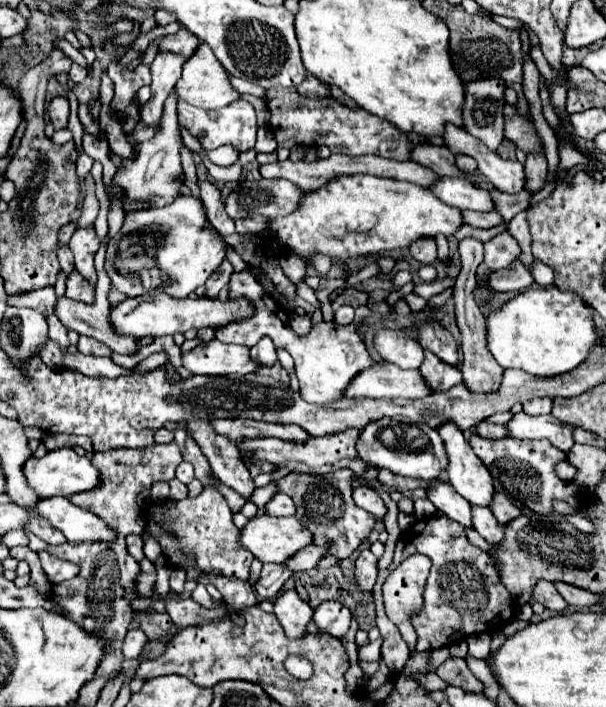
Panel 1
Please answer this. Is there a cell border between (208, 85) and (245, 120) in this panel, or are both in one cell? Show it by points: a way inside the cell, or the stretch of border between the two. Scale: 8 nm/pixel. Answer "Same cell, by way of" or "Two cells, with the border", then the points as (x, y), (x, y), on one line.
Two cells, with the border (179, 101), (190, 103), (204, 110), (215, 110), (222, 109), (240, 99)

